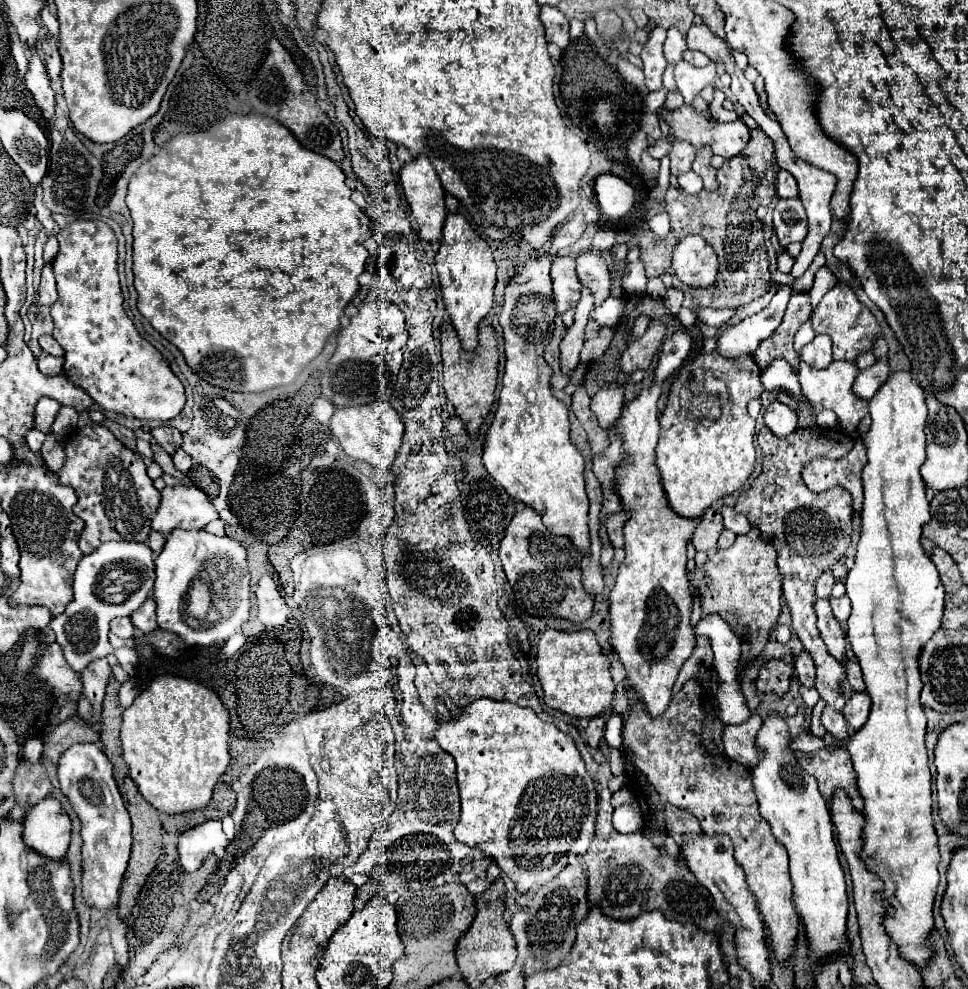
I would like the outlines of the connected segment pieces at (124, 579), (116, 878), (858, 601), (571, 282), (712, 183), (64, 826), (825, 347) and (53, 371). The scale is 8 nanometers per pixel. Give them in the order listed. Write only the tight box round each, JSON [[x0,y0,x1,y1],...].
[[17,542,155,676],[57,742,131,910],[845,372,945,968],[551,256,581,314],[693,146,717,190],[23,798,71,860],[801,334,833,368],[38,350,64,376]]

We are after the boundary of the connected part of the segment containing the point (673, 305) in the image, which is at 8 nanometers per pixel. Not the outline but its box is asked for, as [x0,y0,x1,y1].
[663,290,683,316]

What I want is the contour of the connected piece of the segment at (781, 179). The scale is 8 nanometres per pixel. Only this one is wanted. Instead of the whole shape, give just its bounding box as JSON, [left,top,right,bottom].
[777,170,799,198]

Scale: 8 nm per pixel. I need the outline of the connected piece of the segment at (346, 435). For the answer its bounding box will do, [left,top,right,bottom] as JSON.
[329,402,403,468]

